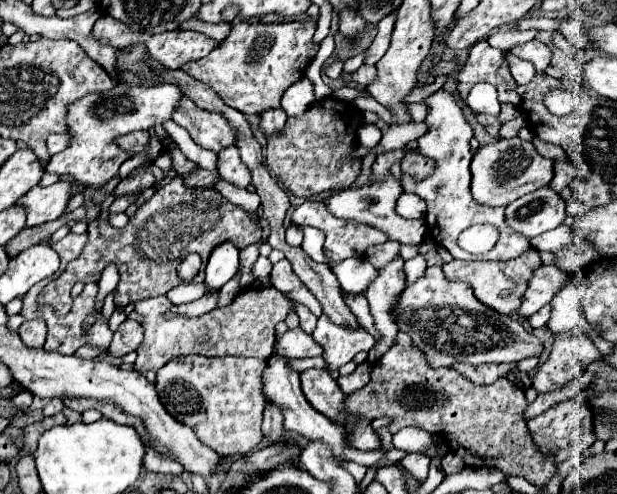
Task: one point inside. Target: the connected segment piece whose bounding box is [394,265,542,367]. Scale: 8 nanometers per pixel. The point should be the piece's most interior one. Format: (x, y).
(445, 321)

